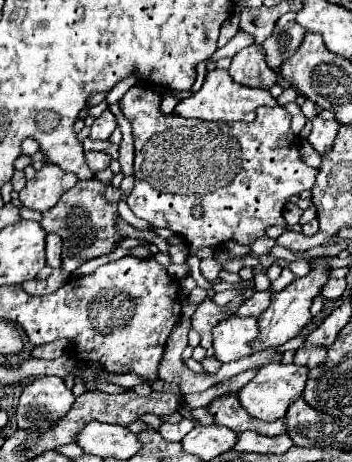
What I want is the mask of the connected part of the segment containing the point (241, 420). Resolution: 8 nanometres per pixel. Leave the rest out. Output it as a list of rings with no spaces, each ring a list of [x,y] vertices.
[[[225,395],[225,397],[217,397],[207,405],[209,413],[213,415],[217,425],[229,427],[235,433],[243,433],[243,431],[257,431],[261,435],[279,435],[285,433],[285,419],[279,421],[259,421],[253,419],[251,415],[247,415],[245,409],[241,409],[237,395]]]

